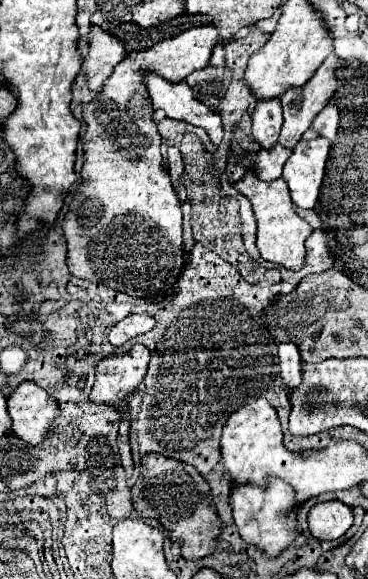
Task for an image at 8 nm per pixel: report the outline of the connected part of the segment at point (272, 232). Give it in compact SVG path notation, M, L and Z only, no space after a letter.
M247 173L243 175L243 179L235 183L235 189L251 201L251 207L257 219L257 249L261 257L285 269L299 271L305 259L305 239L311 235L313 227L295 213L285 181L283 179L259 181L253 173Z

